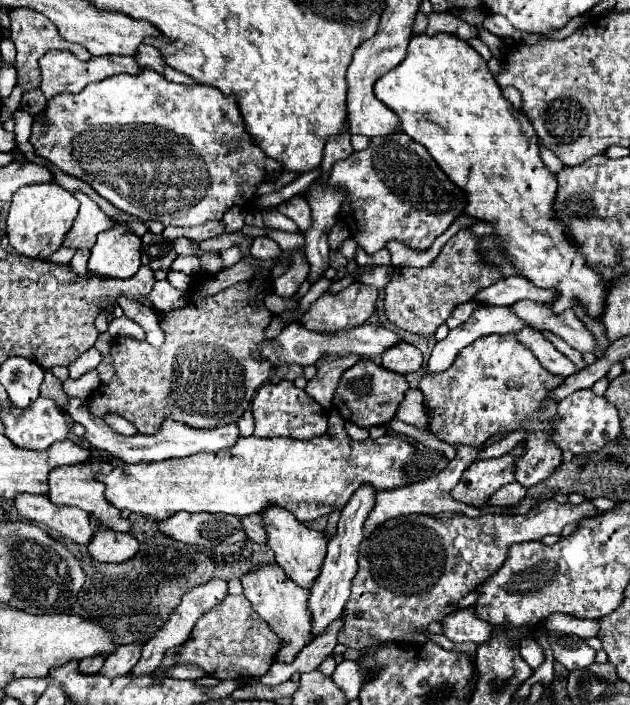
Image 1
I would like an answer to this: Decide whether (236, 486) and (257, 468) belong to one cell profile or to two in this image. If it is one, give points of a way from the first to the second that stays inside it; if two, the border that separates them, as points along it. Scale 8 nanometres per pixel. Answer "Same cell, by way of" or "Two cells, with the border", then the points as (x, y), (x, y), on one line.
Same cell, by way of (245, 474)

